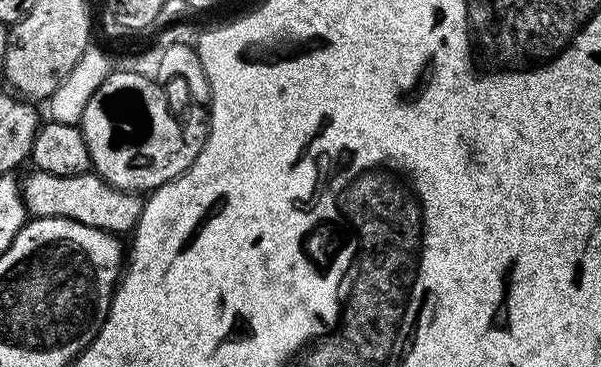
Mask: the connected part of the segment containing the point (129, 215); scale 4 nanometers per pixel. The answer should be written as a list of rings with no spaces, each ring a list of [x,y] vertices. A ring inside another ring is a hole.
[[[36,170],[30,173],[30,176],[23,180],[23,199],[30,217],[67,218],[83,222],[83,226],[114,234],[129,234],[136,229],[137,220],[143,211],[142,197],[138,193],[119,190],[92,171],[78,176],[60,176]]]

